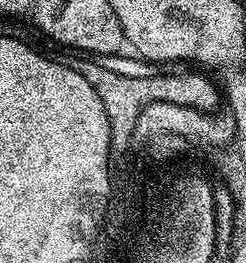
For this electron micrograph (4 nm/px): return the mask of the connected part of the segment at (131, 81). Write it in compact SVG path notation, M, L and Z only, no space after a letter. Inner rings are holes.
M62 52L57 55L56 60L64 64L64 68L72 68L72 72L80 72L80 76L84 76L84 80L88 80L88 84L96 88L96 96L100 96L104 112L108 116L110 141L115 151L126 150L130 146L137 117L146 105L167 101L205 112L217 111L220 106L219 83L217 86L212 79L205 78L202 74L121 74L120 71L105 66L102 63L105 61L95 60L78 52Z

